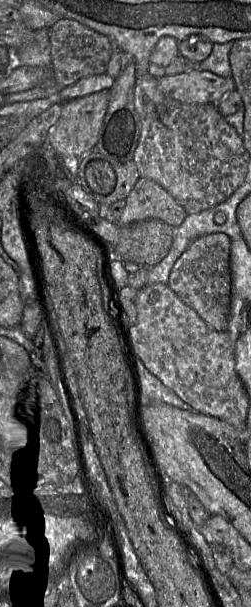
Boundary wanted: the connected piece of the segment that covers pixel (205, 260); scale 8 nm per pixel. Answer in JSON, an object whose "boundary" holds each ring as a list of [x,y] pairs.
{"boundary":[[[212,233],[196,238],[175,262],[167,285],[178,298],[194,309],[214,330],[228,330],[231,303],[230,246],[231,239],[224,233]]]}

